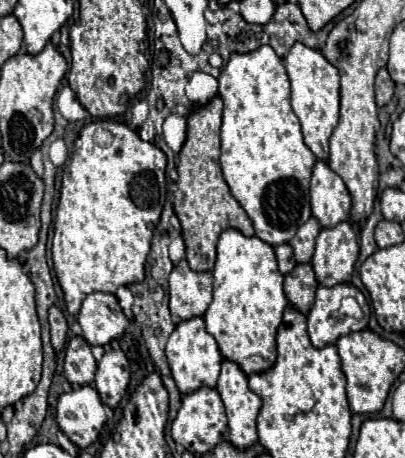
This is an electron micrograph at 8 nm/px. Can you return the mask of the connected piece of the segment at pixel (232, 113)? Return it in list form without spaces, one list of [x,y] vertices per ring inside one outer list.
[[[260,46],[248,54],[232,54],[228,64],[220,70],[218,76],[218,96],[224,102],[224,118],[222,118],[222,172],[224,180],[230,186],[232,196],[246,210],[248,218],[254,224],[256,236],[270,244],[280,246],[292,240],[296,230],[310,218],[310,174],[316,164],[316,156],[302,140],[298,116],[290,106],[290,82],[286,76],[284,62],[276,56],[270,46]]]

